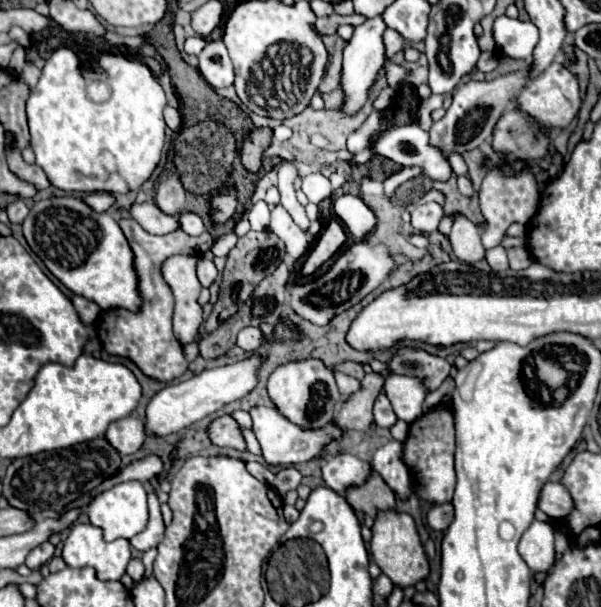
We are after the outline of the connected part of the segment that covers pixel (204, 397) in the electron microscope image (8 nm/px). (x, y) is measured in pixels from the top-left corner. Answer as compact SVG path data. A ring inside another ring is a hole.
M250 356L248 360L242 360L242 362L234 362L228 366L214 368L214 370L204 370L202 374L198 374L190 380L168 384L150 400L150 404L146 408L146 418L144 418L146 434L148 436L176 434L176 432L192 426L194 422L206 418L208 414L220 410L228 402L246 396L258 382L256 370L260 364L262 364L262 358Z

